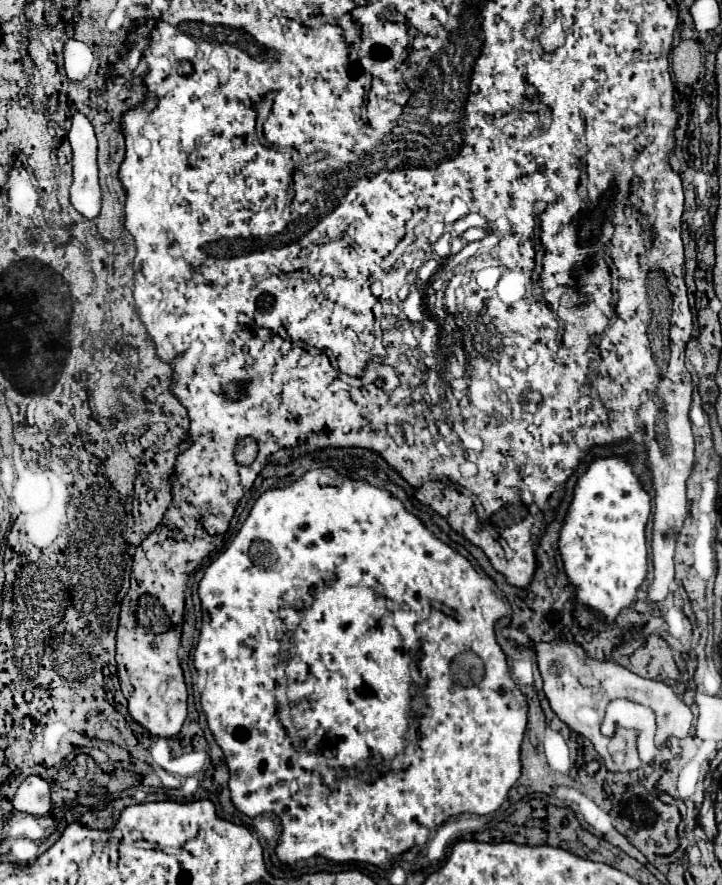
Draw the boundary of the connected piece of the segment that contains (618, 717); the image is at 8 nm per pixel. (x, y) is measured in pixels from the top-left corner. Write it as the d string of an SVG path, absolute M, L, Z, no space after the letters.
M614 699L606 707L606 715L604 715L604 721L600 727L602 735L612 737L616 725L638 731L638 739L636 739L638 757L644 763L650 763L658 751L658 747L654 745L654 737L656 737L654 711L640 705L640 703L628 701L628 699Z

